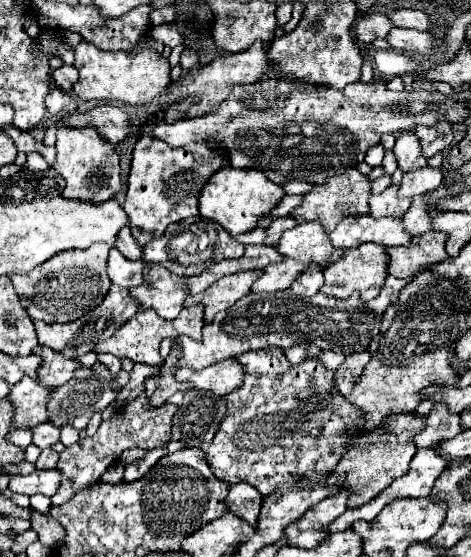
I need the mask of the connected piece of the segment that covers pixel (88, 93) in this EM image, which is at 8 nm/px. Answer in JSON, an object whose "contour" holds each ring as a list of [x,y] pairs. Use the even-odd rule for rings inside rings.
{"contour":[[[148,34],[136,44],[132,52],[104,52],[82,40],[74,48],[76,70],[80,74],[74,84],[74,94],[80,100],[122,100],[128,104],[144,104],[160,94],[166,94],[170,84],[170,64],[162,56],[164,46]]]}

